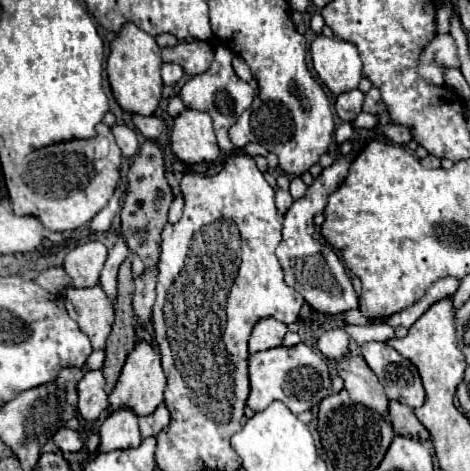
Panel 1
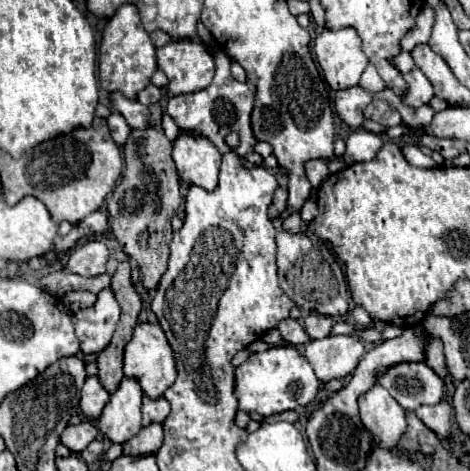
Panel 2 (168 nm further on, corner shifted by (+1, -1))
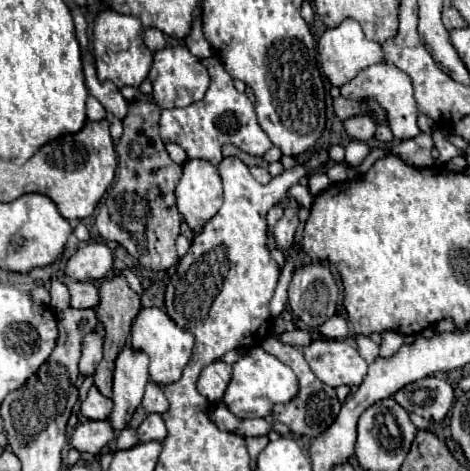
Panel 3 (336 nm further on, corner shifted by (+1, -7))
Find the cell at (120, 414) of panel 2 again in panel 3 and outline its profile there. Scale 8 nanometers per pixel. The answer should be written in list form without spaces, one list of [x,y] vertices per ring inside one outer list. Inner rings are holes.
[[[130,345],[122,349],[116,359],[114,369],[114,411],[108,417],[108,423],[122,431],[128,427],[132,413],[142,403],[144,387],[148,383],[148,357],[140,351],[134,351]]]

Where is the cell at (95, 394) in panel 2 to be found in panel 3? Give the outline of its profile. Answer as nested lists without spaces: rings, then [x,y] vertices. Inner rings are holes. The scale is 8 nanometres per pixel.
[[[94,385],[92,389],[88,391],[88,397],[82,401],[82,415],[86,419],[92,419],[92,421],[104,421],[108,419],[110,411],[112,411],[112,399],[104,397]]]

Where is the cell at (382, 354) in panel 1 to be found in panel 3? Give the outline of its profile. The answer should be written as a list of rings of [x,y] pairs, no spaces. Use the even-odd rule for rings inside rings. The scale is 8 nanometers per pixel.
[[[432,375],[426,379],[418,379],[414,383],[408,383],[406,387],[402,387],[402,391],[394,395],[394,399],[408,413],[418,413],[430,421],[442,421],[452,407],[454,391],[448,381]]]

